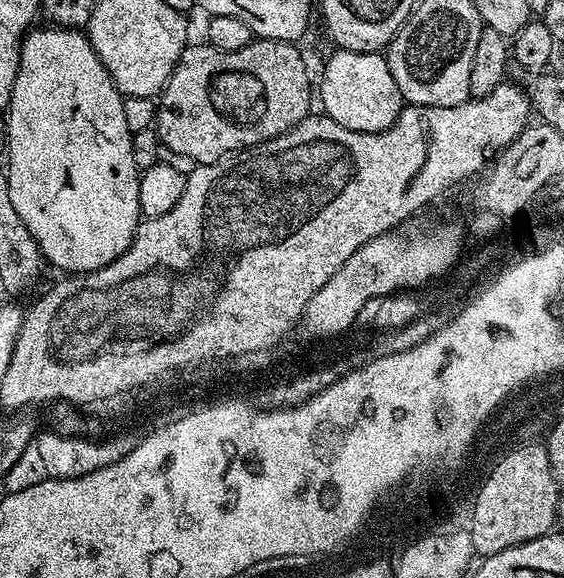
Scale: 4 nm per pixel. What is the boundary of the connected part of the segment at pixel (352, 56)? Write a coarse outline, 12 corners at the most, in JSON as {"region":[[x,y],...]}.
{"region":[[336,49],[323,114],[358,133],[390,129],[406,104],[387,58]]}

